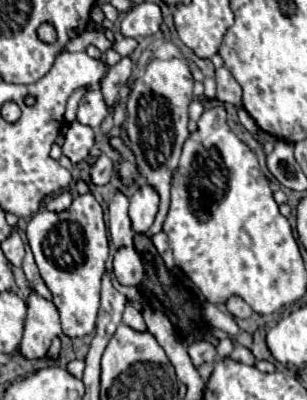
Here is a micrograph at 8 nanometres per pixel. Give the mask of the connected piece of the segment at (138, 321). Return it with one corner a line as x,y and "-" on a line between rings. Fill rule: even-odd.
132,304
126,306
124,314
122,314
122,322
128,324
130,328
138,328
138,330
146,330
146,324
144,324
144,318
142,318
142,312
136,310

